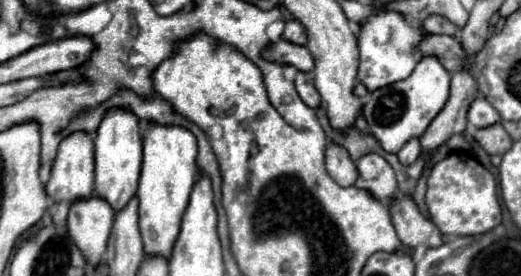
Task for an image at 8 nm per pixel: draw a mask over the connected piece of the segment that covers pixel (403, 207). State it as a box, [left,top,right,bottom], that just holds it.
[390,196,442,248]

